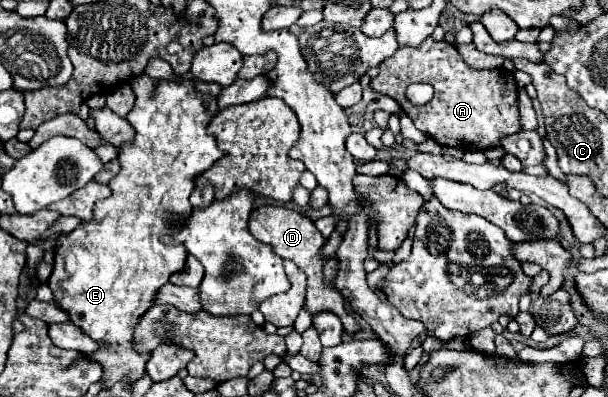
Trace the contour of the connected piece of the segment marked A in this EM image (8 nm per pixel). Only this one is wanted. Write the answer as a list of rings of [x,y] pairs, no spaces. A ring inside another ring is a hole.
[[[428,37],[420,47],[402,47],[398,49],[390,59],[386,59],[384,63],[380,63],[380,73],[376,79],[370,81],[372,91],[378,91],[382,95],[392,97],[402,111],[414,121],[416,129],[424,131],[426,135],[430,135],[434,141],[438,141],[440,145],[450,145],[450,147],[458,147],[464,151],[478,151],[478,149],[490,149],[500,145],[500,137],[502,135],[512,135],[516,131],[520,131],[520,119],[518,119],[518,99],[516,99],[516,81],[514,81],[514,73],[506,71],[506,69],[472,69],[464,63],[464,59],[460,57],[460,53],[456,51],[454,45],[440,41],[436,43],[432,37]],[[410,83],[430,83],[434,87],[434,97],[430,99],[430,103],[426,103],[424,107],[416,107],[412,103],[408,103],[406,99],[406,87]]]

